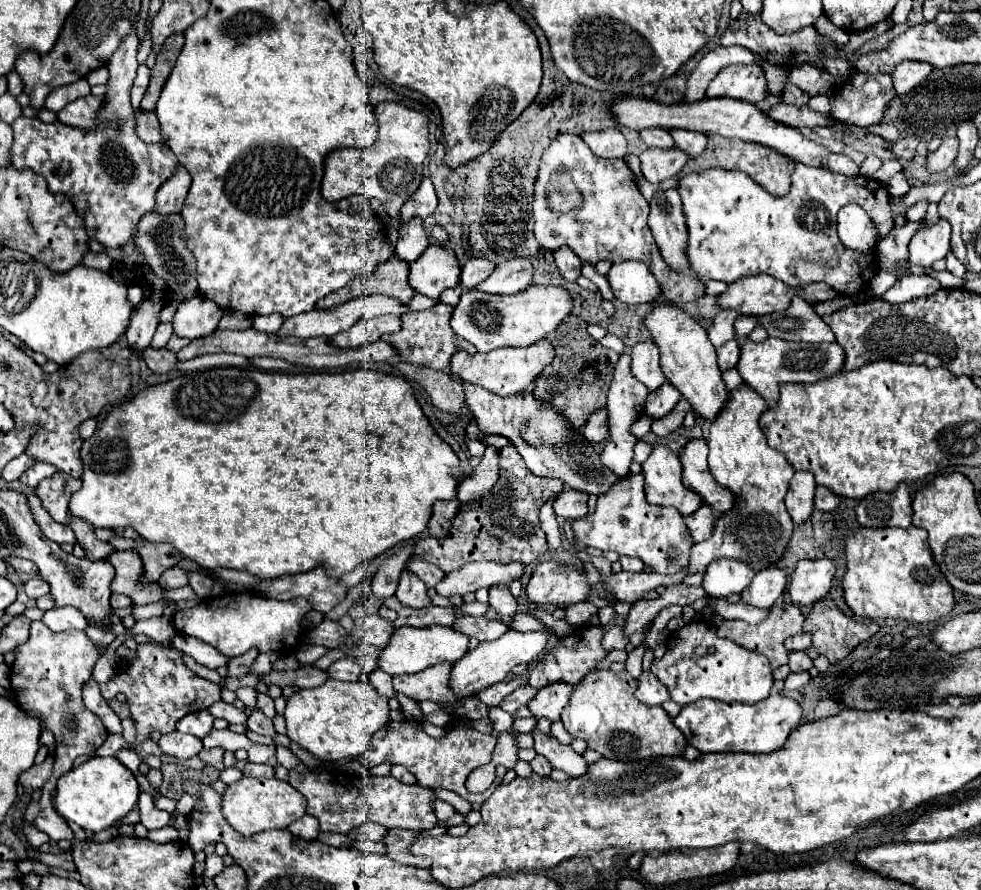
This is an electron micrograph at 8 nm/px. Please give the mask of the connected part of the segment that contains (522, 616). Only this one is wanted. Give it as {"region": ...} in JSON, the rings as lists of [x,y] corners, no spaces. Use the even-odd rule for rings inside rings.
{"region":[[[518,613],[518,615],[514,617],[512,627],[514,627],[516,631],[540,631],[540,629],[542,629],[542,631],[554,633],[554,629],[546,627],[544,623],[540,623],[536,617],[532,617],[532,615],[528,615],[528,613]]]}

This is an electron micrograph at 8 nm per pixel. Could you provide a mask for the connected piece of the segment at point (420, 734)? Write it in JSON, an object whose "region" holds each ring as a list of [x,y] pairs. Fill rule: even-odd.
{"region":[[[402,719],[402,721],[390,721],[388,725],[378,729],[374,739],[372,739],[372,745],[360,757],[356,757],[356,760],[366,769],[372,769],[372,767],[376,767],[376,765],[380,765],[384,761],[404,765],[410,773],[414,773],[414,777],[418,779],[418,785],[444,787],[448,791],[458,793],[462,799],[466,799],[470,803],[484,803],[494,793],[494,789],[502,783],[506,767],[498,765],[496,767],[496,785],[486,789],[486,793],[472,793],[472,799],[470,799],[470,791],[466,789],[464,783],[466,783],[466,777],[474,769],[478,769],[478,767],[492,761],[494,745],[496,745],[496,737],[472,729],[468,725],[468,721],[460,721],[458,731],[450,731],[442,739],[434,739],[428,733],[424,733],[422,721]],[[498,769],[502,769],[502,771],[498,771]]]}

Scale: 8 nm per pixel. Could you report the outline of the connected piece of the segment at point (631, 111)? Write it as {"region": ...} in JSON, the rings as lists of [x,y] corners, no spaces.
{"region":[[[622,97],[614,107],[614,121],[628,127],[628,129],[636,129],[642,131],[646,127],[664,127],[664,129],[688,129],[688,131],[698,131],[698,133],[718,133],[724,135],[728,139],[742,139],[742,141],[752,141],[752,143],[760,143],[766,145],[778,153],[784,153],[786,157],[790,157],[796,163],[804,163],[808,167],[824,167],[832,173],[840,173],[846,177],[856,177],[858,175],[858,165],[842,153],[832,153],[826,147],[822,147],[820,143],[808,139],[804,133],[796,131],[794,127],[788,127],[784,123],[778,123],[774,119],[770,119],[762,109],[758,109],[754,103],[746,103],[746,101],[732,101],[732,99],[700,99],[694,103],[674,103],[674,105],[662,105],[656,101],[650,101],[646,97]]]}

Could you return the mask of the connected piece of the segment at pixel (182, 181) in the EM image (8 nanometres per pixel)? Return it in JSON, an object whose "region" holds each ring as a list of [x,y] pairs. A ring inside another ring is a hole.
{"region":[[[178,165],[176,171],[170,175],[170,179],[166,179],[156,191],[154,213],[160,213],[160,215],[178,213],[184,205],[188,189],[190,189],[190,173],[184,165]]]}

